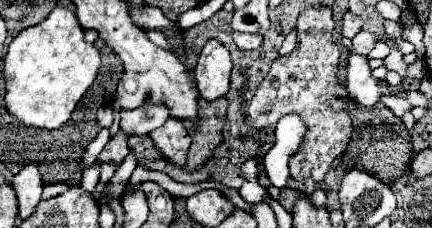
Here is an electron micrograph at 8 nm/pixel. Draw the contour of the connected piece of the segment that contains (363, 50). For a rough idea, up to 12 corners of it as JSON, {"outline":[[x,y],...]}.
{"outline":[[360,31],[350,53],[368,55],[376,45],[376,35]]}

